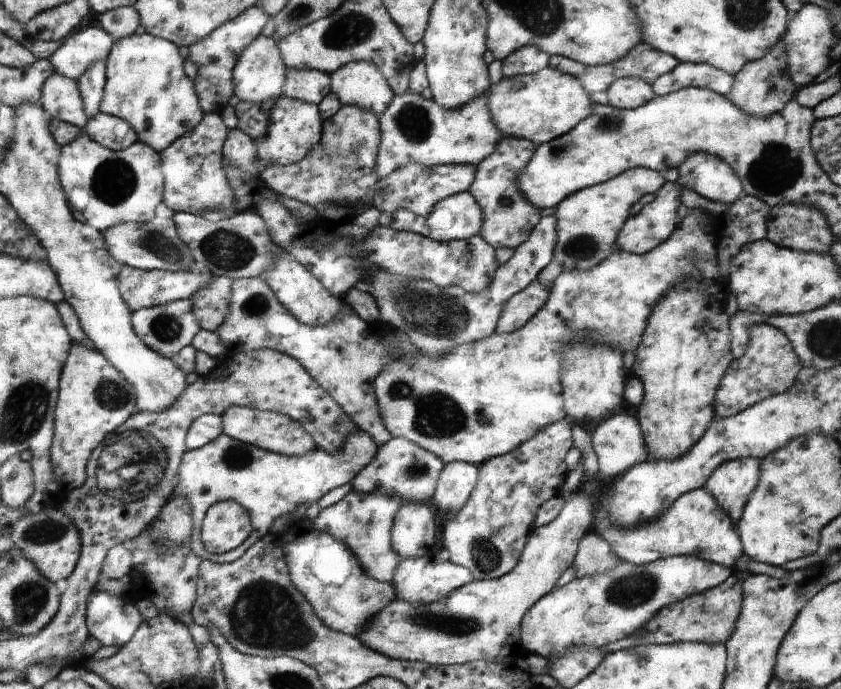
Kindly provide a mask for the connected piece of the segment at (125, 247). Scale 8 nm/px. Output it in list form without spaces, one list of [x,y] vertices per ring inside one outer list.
[[[162,211],[156,215],[154,220],[146,224],[122,222],[120,226],[106,230],[104,236],[108,240],[112,254],[124,265],[149,271],[173,270],[180,272],[180,270],[194,270],[199,264],[192,248],[180,236],[175,217],[170,212]]]

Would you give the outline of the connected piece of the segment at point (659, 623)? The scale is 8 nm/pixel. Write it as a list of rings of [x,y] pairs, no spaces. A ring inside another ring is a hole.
[[[734,573],[722,585],[675,602],[652,617],[636,632],[640,634],[638,645],[668,645],[674,642],[725,643],[734,635],[735,626],[742,616],[742,608],[743,578]]]

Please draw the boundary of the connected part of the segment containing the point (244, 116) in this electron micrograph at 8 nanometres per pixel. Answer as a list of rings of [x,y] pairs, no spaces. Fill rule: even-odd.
[[[274,98],[264,102],[264,104],[254,104],[253,102],[241,100],[235,107],[240,122],[238,128],[245,131],[253,140],[260,140],[268,130],[270,110],[272,110],[274,102]]]

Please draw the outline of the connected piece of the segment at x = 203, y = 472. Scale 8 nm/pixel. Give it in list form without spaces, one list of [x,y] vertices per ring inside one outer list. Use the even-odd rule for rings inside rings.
[[[359,429],[346,438],[346,444],[334,455],[320,448],[302,456],[282,455],[226,434],[202,449],[189,450],[184,456],[180,482],[174,494],[180,498],[188,498],[195,511],[196,525],[192,530],[190,548],[205,561],[233,563],[240,560],[252,545],[267,536],[266,532],[272,526],[274,518],[292,512],[298,504],[316,504],[330,490],[351,483],[354,477],[371,464],[377,452],[378,444],[375,439],[367,431]],[[228,500],[240,502],[252,516],[252,534],[246,538],[240,549],[226,554],[212,554],[206,548],[202,527],[212,506]]]

